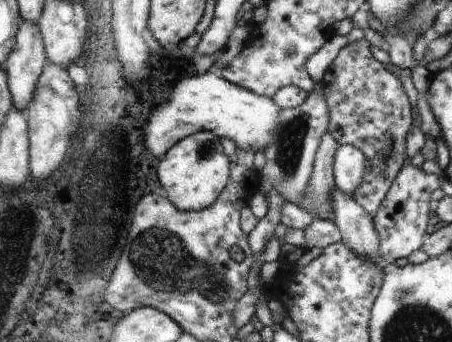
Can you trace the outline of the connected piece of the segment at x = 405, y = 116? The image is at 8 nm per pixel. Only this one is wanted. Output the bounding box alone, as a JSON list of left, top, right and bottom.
[324,38,412,216]

